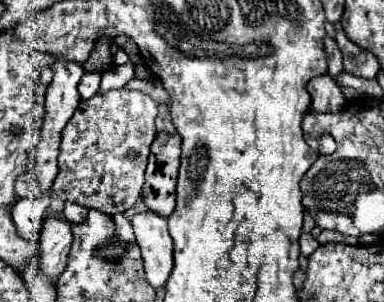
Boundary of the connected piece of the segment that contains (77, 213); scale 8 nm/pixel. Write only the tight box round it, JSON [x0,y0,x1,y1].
[63,203,89,223]

